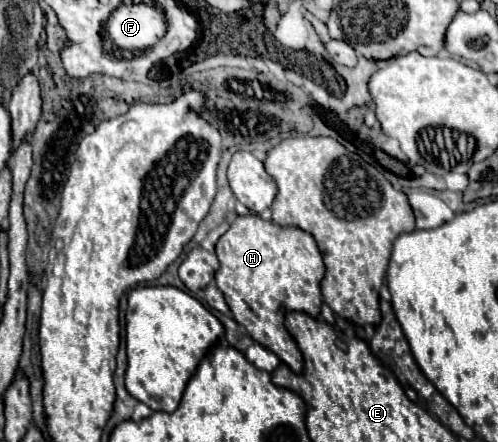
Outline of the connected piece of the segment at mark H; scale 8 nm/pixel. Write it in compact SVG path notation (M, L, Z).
M247 215L247 217L237 217L229 231L221 235L221 239L215 245L217 257L219 257L219 271L215 275L215 283L225 295L225 301L235 317L237 323L241 323L247 333L261 343L265 349L275 353L293 373L303 373L303 357L301 351L297 349L295 339L287 333L285 329L285 315L287 311L303 311L315 319L321 315L321 305L323 305L323 295L321 295L321 281L325 277L325 263L323 255L317 249L315 239L297 229L297 227L279 227L271 221L263 221L257 215Z

